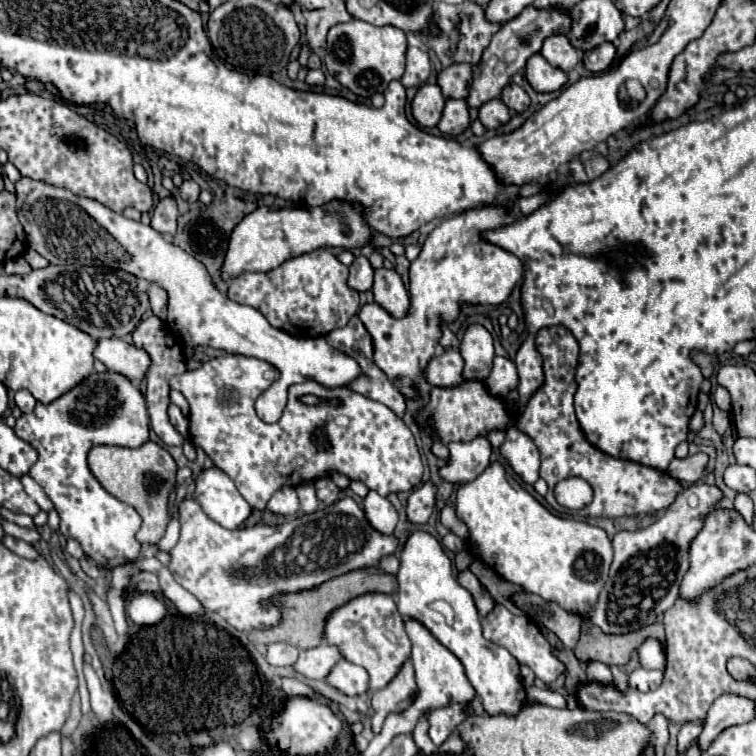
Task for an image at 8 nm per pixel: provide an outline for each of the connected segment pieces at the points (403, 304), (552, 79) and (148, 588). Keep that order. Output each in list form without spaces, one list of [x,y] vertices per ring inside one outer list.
[[[379,268],[375,270],[373,282],[375,302],[385,308],[393,318],[405,318],[409,314],[409,296],[407,290],[395,270]]]
[[[533,54],[525,66],[525,78],[537,92],[555,92],[567,84],[567,74],[551,66],[541,54]]]
[[[143,572],[139,576],[135,576],[131,580],[131,588],[133,590],[139,590],[139,592],[153,592],[153,594],[161,594],[161,588],[159,588],[159,580],[155,574],[151,572]]]

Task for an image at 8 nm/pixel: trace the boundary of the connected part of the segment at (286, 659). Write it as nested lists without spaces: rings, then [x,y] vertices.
[[[269,644],[267,648],[267,662],[271,666],[291,666],[299,656],[299,650],[291,644]]]

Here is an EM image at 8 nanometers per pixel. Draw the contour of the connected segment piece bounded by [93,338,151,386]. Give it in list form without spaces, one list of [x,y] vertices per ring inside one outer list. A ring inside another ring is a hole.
[[[105,338],[99,340],[93,356],[101,360],[111,372],[127,376],[135,386],[145,380],[147,370],[151,366],[151,358],[145,350],[127,344],[121,338]]]

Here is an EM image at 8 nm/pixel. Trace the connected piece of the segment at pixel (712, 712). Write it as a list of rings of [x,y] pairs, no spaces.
[[[721,694],[707,712],[697,744],[701,746],[701,750],[707,750],[721,730],[735,724],[745,724],[753,718],[755,718],[755,700],[739,694]]]

